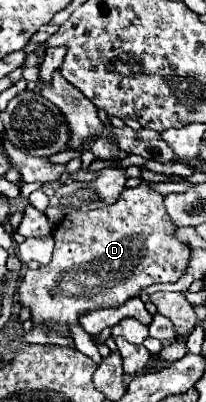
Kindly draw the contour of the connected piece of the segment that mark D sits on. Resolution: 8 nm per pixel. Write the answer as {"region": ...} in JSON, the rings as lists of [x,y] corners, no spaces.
{"region":[[[142,182],[134,188],[124,188],[124,192],[120,194],[118,202],[112,204],[112,206],[106,206],[106,208],[98,208],[98,210],[90,210],[90,212],[72,212],[68,216],[64,216],[64,220],[56,226],[54,230],[54,240],[56,240],[56,246],[54,246],[54,254],[52,254],[52,262],[48,266],[40,266],[38,270],[26,270],[22,282],[20,282],[20,288],[18,288],[18,294],[20,294],[20,302],[24,308],[30,308],[32,312],[32,322],[34,324],[44,324],[44,320],[56,320],[60,326],[56,326],[54,330],[58,334],[66,334],[70,336],[68,332],[68,324],[78,324],[78,316],[86,314],[86,312],[92,312],[92,310],[98,310],[98,308],[116,308],[116,306],[122,306],[126,300],[130,300],[136,292],[140,292],[142,288],[150,286],[150,284],[158,284],[158,282],[176,282],[188,268],[188,258],[190,258],[190,248],[186,244],[182,244],[178,238],[176,238],[176,226],[174,222],[170,222],[166,210],[164,210],[164,196],[158,194],[154,188],[150,188],[148,182]]]}

